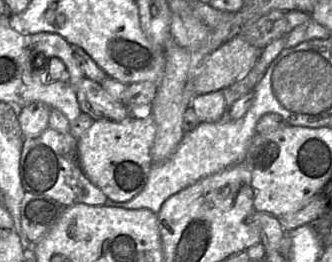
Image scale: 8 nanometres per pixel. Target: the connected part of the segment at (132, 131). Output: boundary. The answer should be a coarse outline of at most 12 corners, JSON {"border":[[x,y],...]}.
{"border":[[149,107],[94,120],[78,139],[85,176],[111,201],[145,186],[156,122]]}

